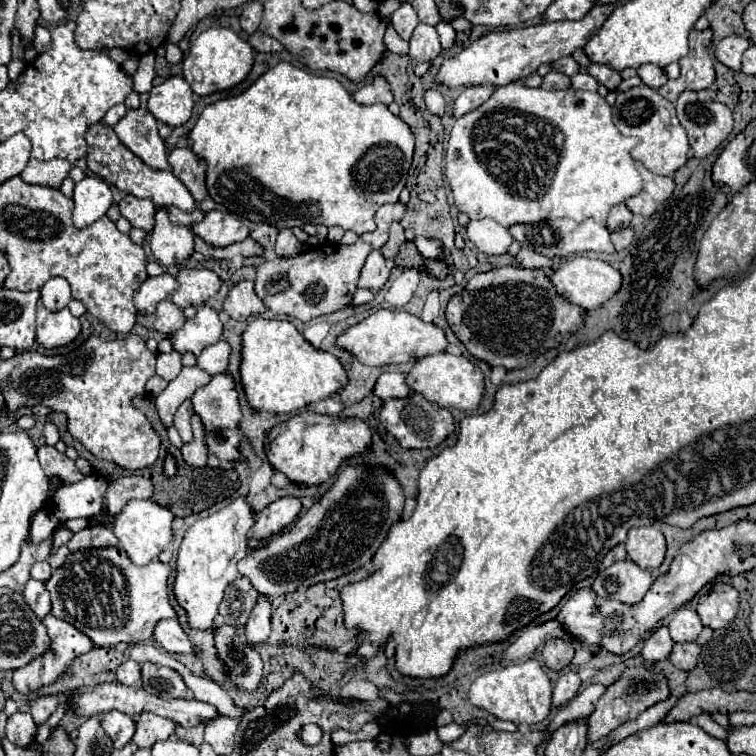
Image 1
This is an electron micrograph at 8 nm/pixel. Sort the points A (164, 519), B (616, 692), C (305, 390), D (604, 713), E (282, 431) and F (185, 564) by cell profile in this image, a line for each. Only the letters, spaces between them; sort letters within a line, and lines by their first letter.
A
B D
C
E
F

